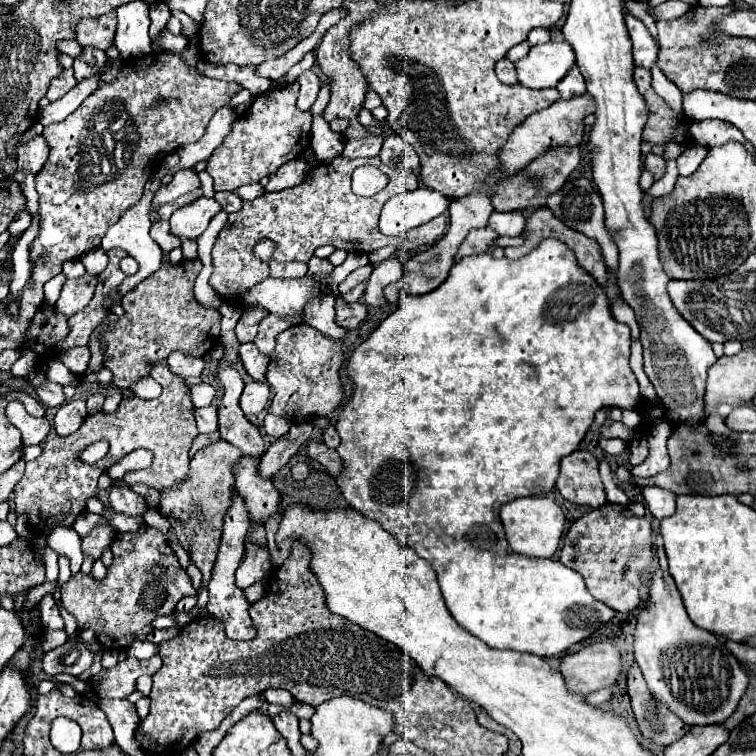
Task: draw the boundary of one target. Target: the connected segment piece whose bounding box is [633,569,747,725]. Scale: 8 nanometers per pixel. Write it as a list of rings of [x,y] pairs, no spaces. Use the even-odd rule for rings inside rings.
[[[661,569],[653,573],[649,605],[637,617],[633,651],[651,695],[667,703],[687,725],[723,723],[747,687],[743,665],[713,633],[689,619],[673,577]]]

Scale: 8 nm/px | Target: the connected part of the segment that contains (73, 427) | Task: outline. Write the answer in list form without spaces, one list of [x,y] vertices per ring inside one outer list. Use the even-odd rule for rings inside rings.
[[[75,397],[69,403],[65,403],[63,407],[59,407],[57,415],[55,415],[55,433],[65,437],[75,433],[83,419],[87,417],[87,407],[85,407],[85,397]]]

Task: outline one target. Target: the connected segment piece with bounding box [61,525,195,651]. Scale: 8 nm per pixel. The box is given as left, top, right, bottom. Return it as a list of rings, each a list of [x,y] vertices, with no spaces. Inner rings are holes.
[[[143,525],[133,533],[119,533],[111,551],[113,563],[107,569],[105,579],[97,581],[91,573],[79,571],[61,587],[61,601],[75,617],[79,631],[89,627],[97,633],[97,641],[105,651],[123,651],[137,639],[145,641],[153,631],[153,619],[159,615],[171,615],[185,595],[195,593],[195,587],[159,529]],[[153,563],[167,567],[165,579],[155,579],[147,573]]]

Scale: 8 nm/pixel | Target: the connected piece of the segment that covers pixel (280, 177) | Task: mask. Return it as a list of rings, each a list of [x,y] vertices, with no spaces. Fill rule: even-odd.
[[[303,159],[289,161],[277,173],[271,175],[271,181],[269,181],[269,185],[265,189],[267,191],[283,191],[283,189],[295,187],[305,179],[306,174],[307,166],[306,163],[303,163]]]

